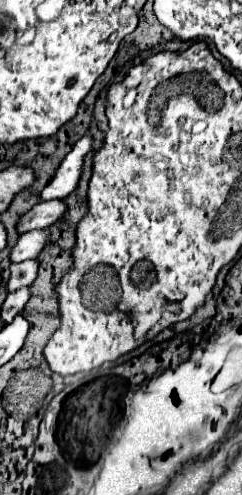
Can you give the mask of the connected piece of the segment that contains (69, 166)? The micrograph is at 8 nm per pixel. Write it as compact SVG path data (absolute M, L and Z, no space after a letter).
M84 136L64 156L64 160L60 162L52 180L40 192L42 200L64 198L64 196L68 196L68 192L72 192L72 188L76 188L76 184L80 180L80 172L82 172L82 160L88 152L92 152L92 138Z

